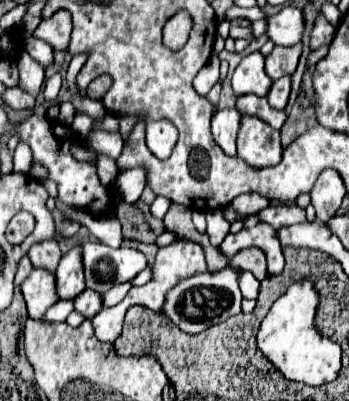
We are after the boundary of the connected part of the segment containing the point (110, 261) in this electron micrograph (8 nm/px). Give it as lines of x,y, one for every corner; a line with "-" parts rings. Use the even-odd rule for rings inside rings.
102,243
84,245
86,287
106,293
114,283
132,281
146,265
146,255
132,247
112,249

